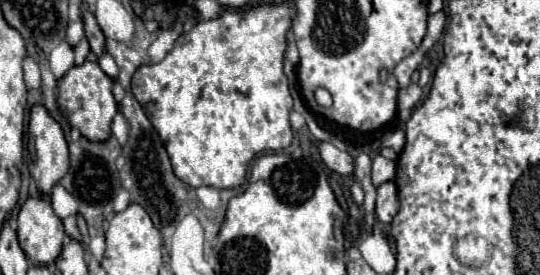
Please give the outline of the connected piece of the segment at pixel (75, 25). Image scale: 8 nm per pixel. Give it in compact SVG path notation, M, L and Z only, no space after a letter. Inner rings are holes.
M81 20L69 22L69 26L67 26L67 42L69 42L69 46L75 46L81 38L83 38L83 26L81 26Z

